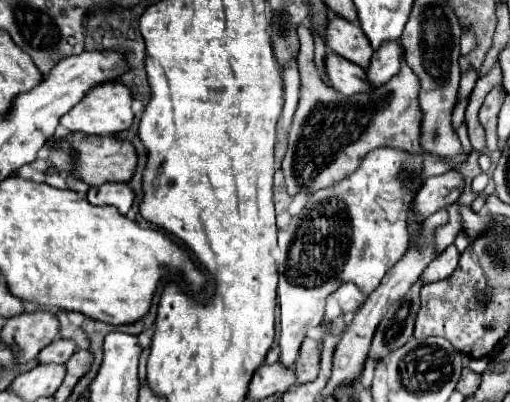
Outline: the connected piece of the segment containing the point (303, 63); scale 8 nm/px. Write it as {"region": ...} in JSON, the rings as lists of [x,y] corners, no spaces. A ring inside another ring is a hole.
{"region":[[[304,21],[297,28],[300,36],[300,102],[292,120],[290,128],[290,144],[288,152],[282,162],[282,172],[286,176],[286,188],[290,196],[298,192],[314,194],[320,188],[334,186],[336,182],[344,180],[348,174],[358,170],[364,156],[374,148],[402,148],[416,158],[406,162],[406,176],[420,182],[418,172],[422,168],[422,160],[418,158],[420,148],[420,78],[412,72],[412,68],[402,58],[400,72],[388,80],[384,86],[374,88],[370,94],[354,94],[344,96],[334,90],[330,84],[322,82],[316,66],[312,64],[314,58],[314,42],[308,30],[308,22]]]}

